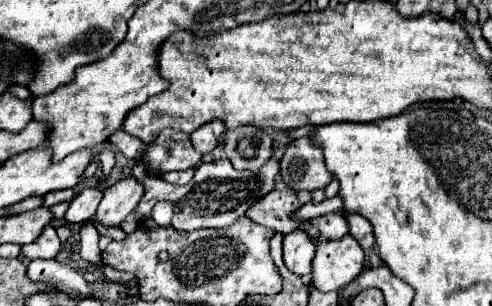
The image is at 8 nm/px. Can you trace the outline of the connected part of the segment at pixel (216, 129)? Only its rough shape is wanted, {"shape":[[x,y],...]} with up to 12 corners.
{"shape":[[205,123],[193,131],[193,147],[207,155],[219,145],[225,125]]}

